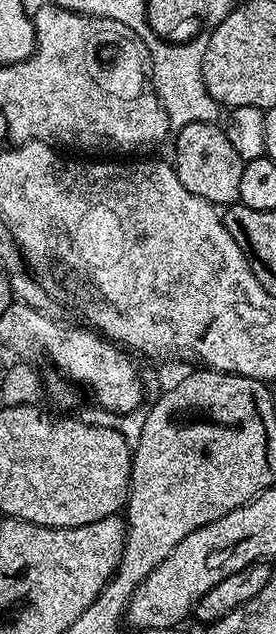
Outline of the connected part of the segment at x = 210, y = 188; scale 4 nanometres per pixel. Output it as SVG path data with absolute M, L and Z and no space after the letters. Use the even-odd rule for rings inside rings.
M200 121L182 127L175 137L174 168L186 191L206 199L217 207L237 204L245 161L240 158L238 151L234 151L234 143L230 143L227 132L219 124Z

